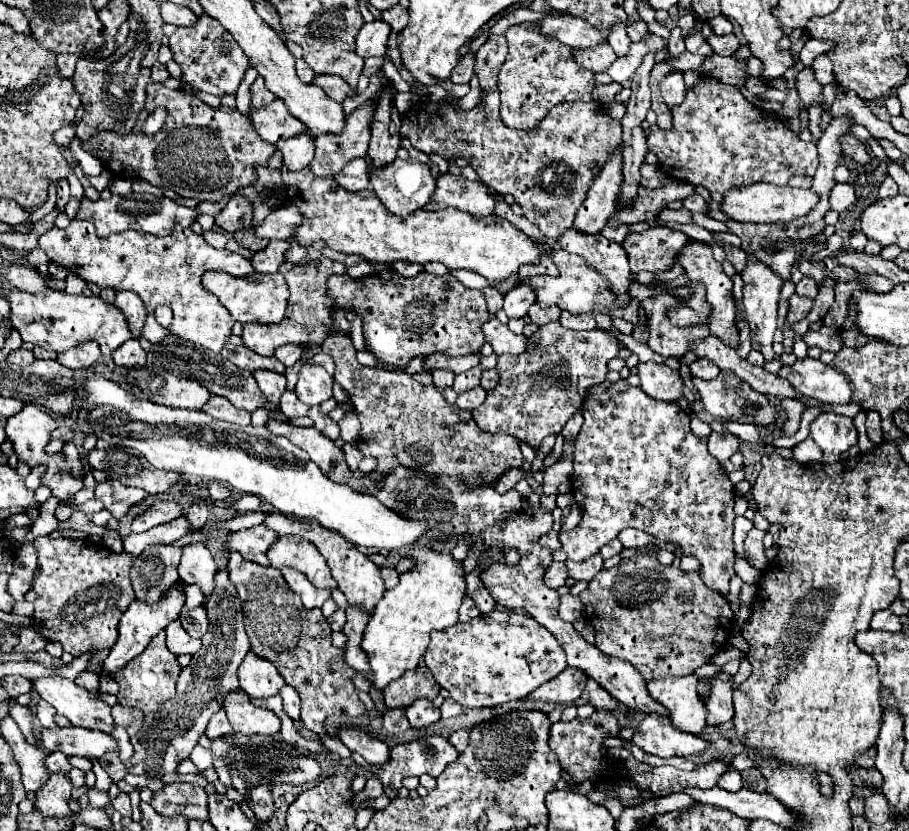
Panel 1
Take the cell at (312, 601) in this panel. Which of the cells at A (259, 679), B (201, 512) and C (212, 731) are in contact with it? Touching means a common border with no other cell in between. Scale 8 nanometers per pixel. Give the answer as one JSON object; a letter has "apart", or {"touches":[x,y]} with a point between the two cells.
{"A":"apart","B":"apart","C":"apart"}

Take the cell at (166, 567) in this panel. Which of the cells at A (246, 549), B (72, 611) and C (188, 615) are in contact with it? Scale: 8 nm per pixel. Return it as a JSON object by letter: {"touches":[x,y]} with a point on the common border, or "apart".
{"A":"apart","B":{"touches":[129,578]},"C":"apart"}

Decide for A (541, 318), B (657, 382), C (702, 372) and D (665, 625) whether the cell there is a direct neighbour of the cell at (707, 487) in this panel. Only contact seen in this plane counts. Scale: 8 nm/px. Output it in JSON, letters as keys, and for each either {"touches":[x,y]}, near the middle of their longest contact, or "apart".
{"A":"apart","B":{"touches":[654,397]},"C":"apart","D":{"touches":[710,587]}}

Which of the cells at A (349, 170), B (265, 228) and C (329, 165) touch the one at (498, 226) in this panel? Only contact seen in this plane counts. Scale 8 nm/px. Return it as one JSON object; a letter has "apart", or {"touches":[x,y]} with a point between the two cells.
{"A":{"touches":[346,189]},"B":{"touches":[300,214]},"C":{"touches":[323,176]}}

